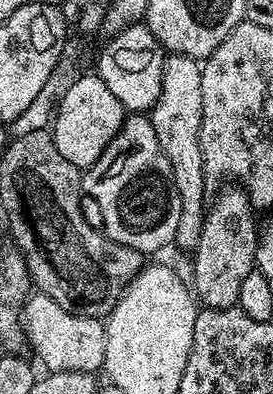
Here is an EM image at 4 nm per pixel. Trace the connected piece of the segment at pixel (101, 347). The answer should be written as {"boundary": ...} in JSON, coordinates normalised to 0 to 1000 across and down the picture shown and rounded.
{"boundary":[[[110,749],[84,784],[84,830],[106,848],[168,843],[179,850],[179,883],[227,937],[341,949],[385,921],[385,822],[337,802],[286,802],[231,787],[231,777],[179,751]]]}

